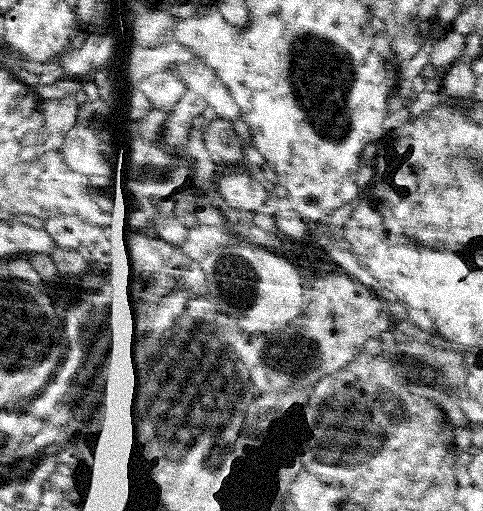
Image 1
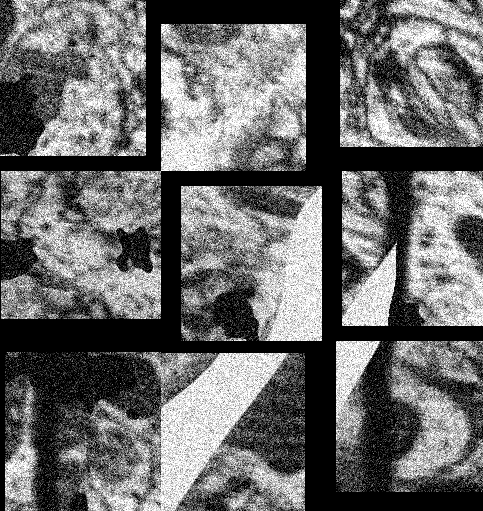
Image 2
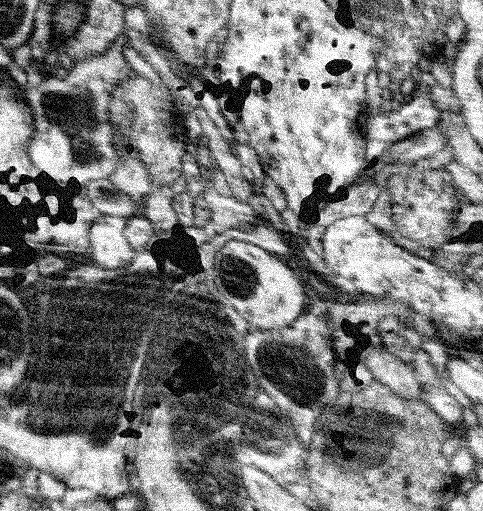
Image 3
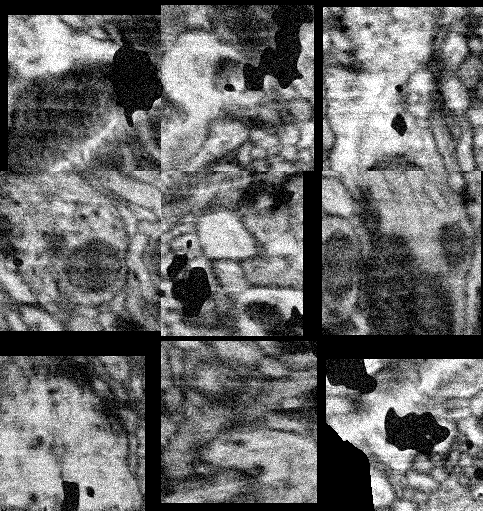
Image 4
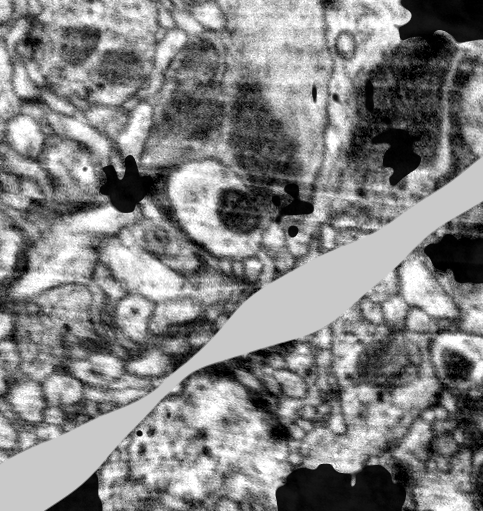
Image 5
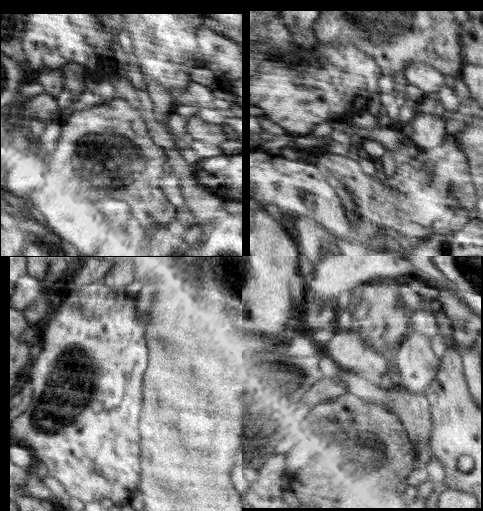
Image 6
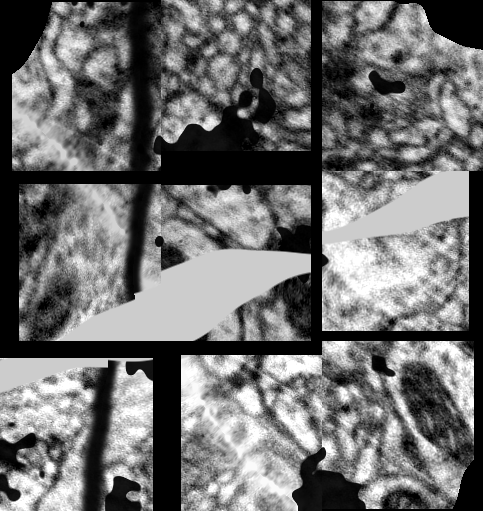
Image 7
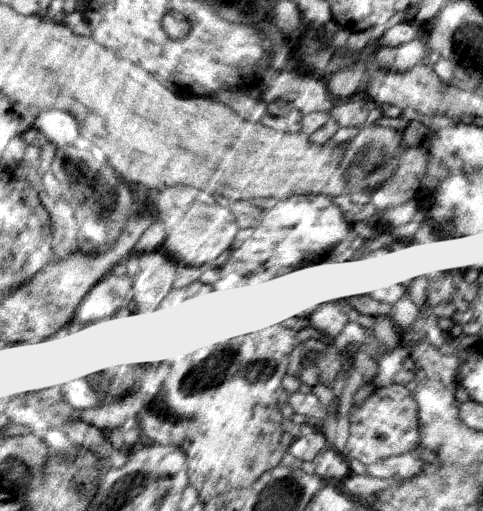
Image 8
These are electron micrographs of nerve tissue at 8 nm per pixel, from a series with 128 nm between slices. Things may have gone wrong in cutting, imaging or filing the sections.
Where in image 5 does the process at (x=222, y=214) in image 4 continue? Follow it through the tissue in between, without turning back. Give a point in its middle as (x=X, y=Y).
(x=417, y=287)

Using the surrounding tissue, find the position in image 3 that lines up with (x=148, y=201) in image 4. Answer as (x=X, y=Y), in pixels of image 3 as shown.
(x=279, y=496)

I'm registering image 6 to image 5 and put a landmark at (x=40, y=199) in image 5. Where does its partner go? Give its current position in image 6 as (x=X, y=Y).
(x=414, y=287)

